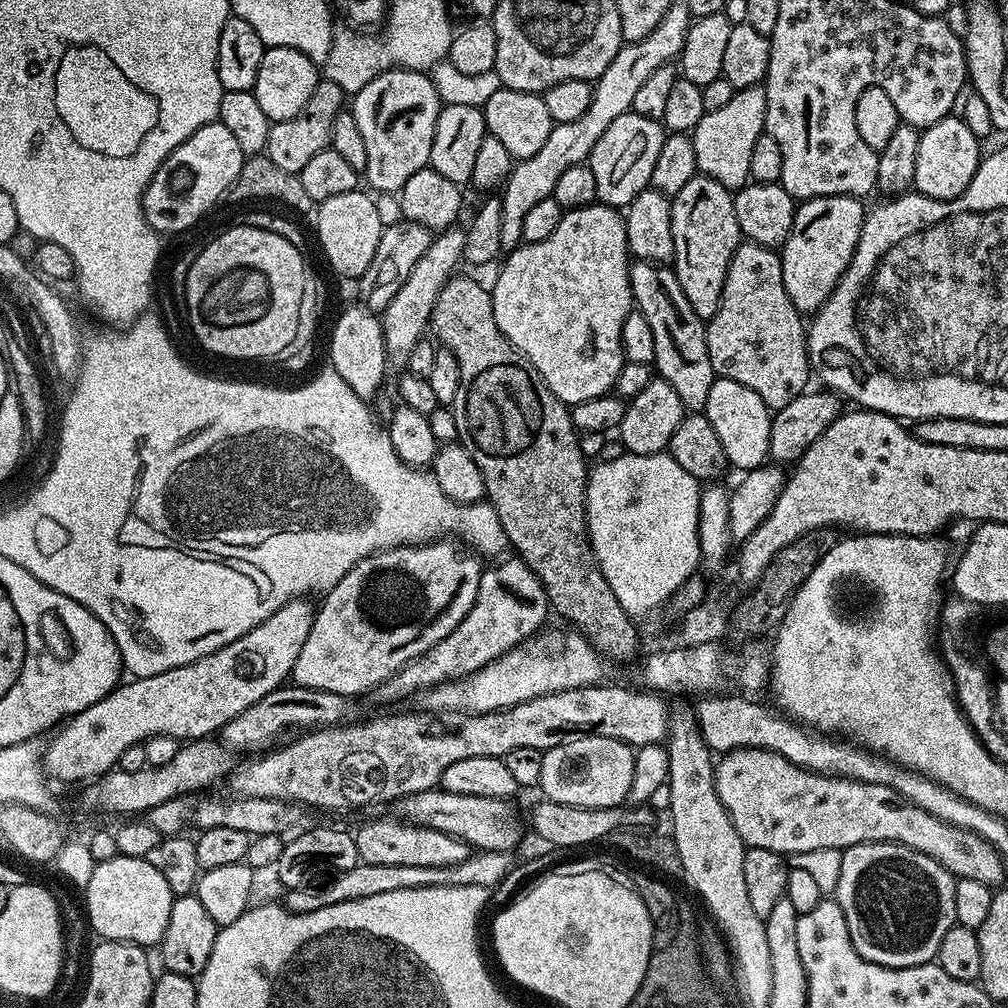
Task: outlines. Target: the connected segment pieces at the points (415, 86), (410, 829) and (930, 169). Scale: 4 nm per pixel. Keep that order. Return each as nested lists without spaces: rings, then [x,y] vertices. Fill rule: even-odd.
[[[391,68],[374,78],[374,82],[362,86],[353,100],[356,101],[353,104],[351,101],[350,111],[354,114],[354,122],[358,122],[358,130],[366,146],[363,179],[368,179],[367,187],[373,193],[399,193],[406,186],[406,178],[429,167],[430,146],[434,146],[434,126],[442,107],[431,75],[424,70]]]
[[[399,818],[391,819],[372,820],[355,829],[358,854],[363,863],[374,866],[454,866],[470,855],[470,846],[464,840],[442,834],[442,830],[423,828]]]
[[[953,114],[923,129],[918,142],[918,163],[914,166],[914,188],[922,196],[935,200],[958,198],[970,186],[982,159],[981,137],[970,134],[970,126]]]

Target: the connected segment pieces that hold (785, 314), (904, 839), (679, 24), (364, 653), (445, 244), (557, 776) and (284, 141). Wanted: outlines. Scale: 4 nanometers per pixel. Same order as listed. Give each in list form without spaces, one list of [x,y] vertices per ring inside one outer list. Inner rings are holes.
[[[740,243],[726,270],[722,302],[711,320],[707,321],[704,337],[708,343],[712,369],[717,377],[725,376],[734,382],[742,382],[742,386],[750,386],[750,390],[754,390],[754,394],[758,394],[758,398],[766,402],[769,410],[794,402],[794,398],[801,396],[809,387],[810,361],[806,320],[794,306],[794,302],[790,302],[790,294],[786,294],[779,251],[767,248],[764,244]]]
[[[736,748],[733,752],[725,752],[719,757],[714,771],[718,798],[722,800],[722,806],[726,806],[734,822],[734,830],[738,830],[742,842],[748,848],[779,852],[791,858],[795,852],[806,850],[843,850],[855,844],[895,842],[932,856],[957,878],[974,878],[974,882],[989,886],[1005,883],[1006,862],[998,854],[998,850],[994,850],[994,846],[986,842],[986,838],[970,830],[962,830],[950,822],[942,822],[942,818],[934,818],[934,814],[926,814],[922,806],[914,806],[901,800],[898,793],[890,790],[890,786],[807,772],[802,766],[794,766],[794,762],[782,758],[782,754],[774,754],[761,748]]]
[[[673,2],[666,10],[662,22],[646,34],[646,38],[625,43],[618,50],[614,62],[606,66],[606,70],[594,82],[590,106],[582,118],[574,122],[553,123],[550,130],[550,138],[542,145],[538,154],[533,154],[525,160],[515,161],[512,165],[512,173],[502,185],[502,249],[511,250],[519,248],[522,243],[522,222],[526,219],[526,213],[542,198],[552,195],[554,182],[558,182],[558,174],[569,166],[578,166],[585,163],[594,150],[594,142],[606,134],[606,126],[614,122],[622,114],[630,111],[634,102],[634,93],[638,86],[654,74],[663,64],[669,64],[679,57],[682,46],[686,42],[686,34],[690,23],[688,5],[684,2]]]
[[[452,538],[426,544],[401,544],[399,548],[385,548],[367,556],[344,575],[338,586],[328,591],[321,599],[324,601],[319,601],[310,634],[302,645],[302,654],[298,654],[298,662],[294,662],[292,667],[291,683],[345,698],[371,693],[399,668],[426,654],[430,646],[442,642],[442,638],[446,638],[450,630],[466,618],[478,594],[482,571],[479,562],[463,543]]]
[[[453,226],[437,231],[432,237],[426,254],[422,254],[414,270],[410,270],[410,278],[402,282],[402,290],[398,290],[398,294],[394,294],[391,302],[384,307],[382,313],[384,350],[387,363],[391,367],[393,364],[394,367],[403,369],[408,363],[410,350],[414,350],[419,340],[425,339],[426,329],[429,327],[434,310],[434,302],[438,302],[438,294],[442,286],[446,286],[446,282],[451,280],[457,271],[456,263],[464,260],[465,244],[466,234],[463,227]]]
[[[576,734],[565,738],[553,746],[543,749],[542,774],[538,785],[539,791],[547,799],[566,806],[583,808],[618,808],[628,800],[628,791],[634,782],[634,762],[636,754],[631,744],[624,744],[618,738]]]
[[[322,78],[318,86],[314,86],[310,102],[306,102],[306,106],[302,106],[302,110],[294,114],[294,118],[286,118],[286,122],[272,125],[264,147],[269,160],[281,170],[299,174],[302,166],[306,166],[306,162],[310,162],[310,158],[314,158],[318,150],[331,145],[334,118],[345,107],[344,100],[346,104],[346,93],[338,86],[334,86],[334,82]]]

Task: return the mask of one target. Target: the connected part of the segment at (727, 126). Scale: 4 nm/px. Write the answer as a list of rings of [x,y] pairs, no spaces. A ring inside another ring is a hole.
[[[763,87],[741,88],[736,91],[734,98],[726,102],[726,106],[721,106],[718,110],[705,112],[698,122],[698,126],[693,128],[690,135],[694,146],[694,158],[697,169],[703,175],[714,178],[714,182],[722,182],[729,190],[739,190],[749,183],[750,180],[750,154],[754,150],[754,142],[765,131],[766,122],[766,94]]]

